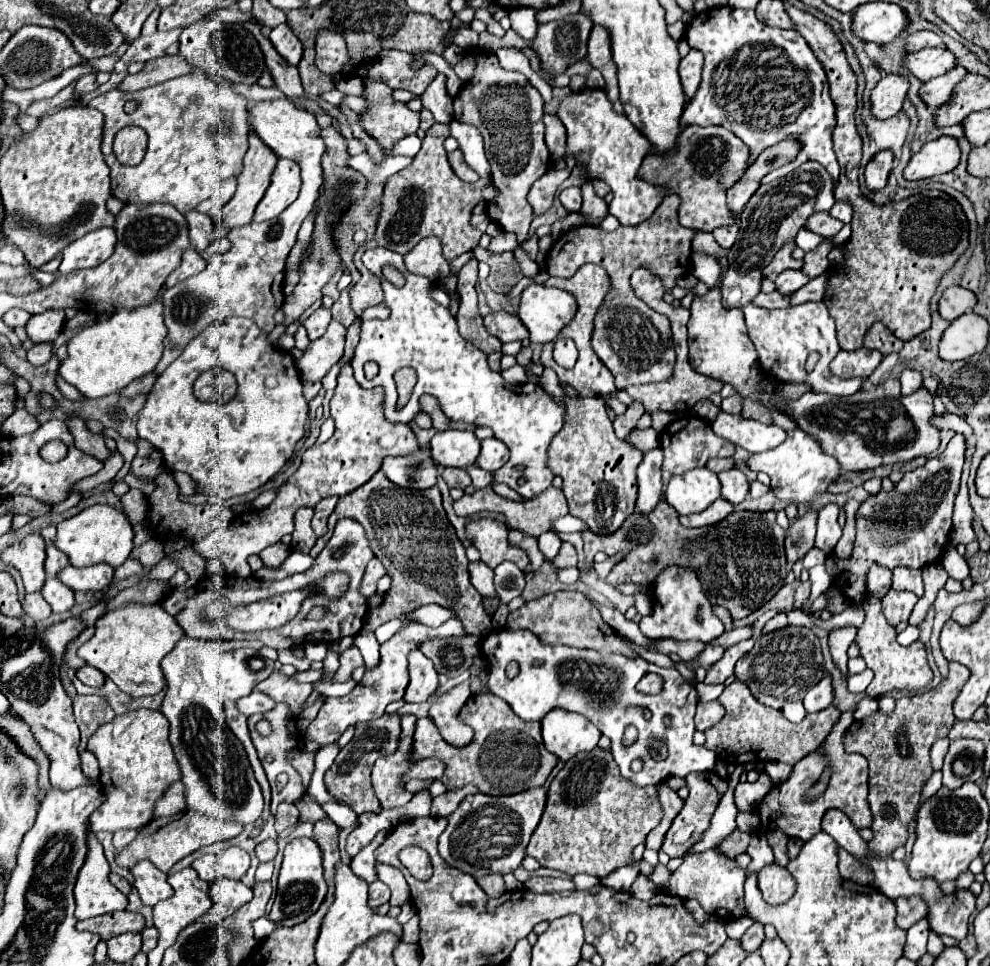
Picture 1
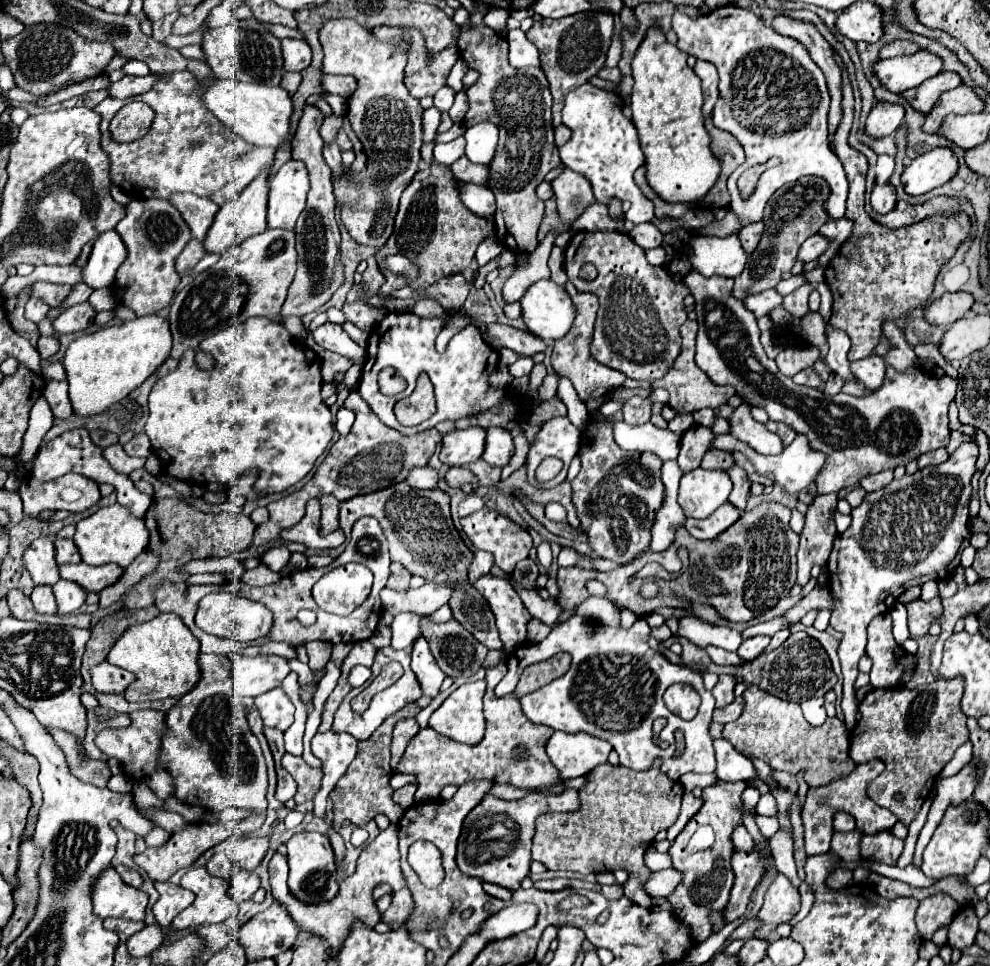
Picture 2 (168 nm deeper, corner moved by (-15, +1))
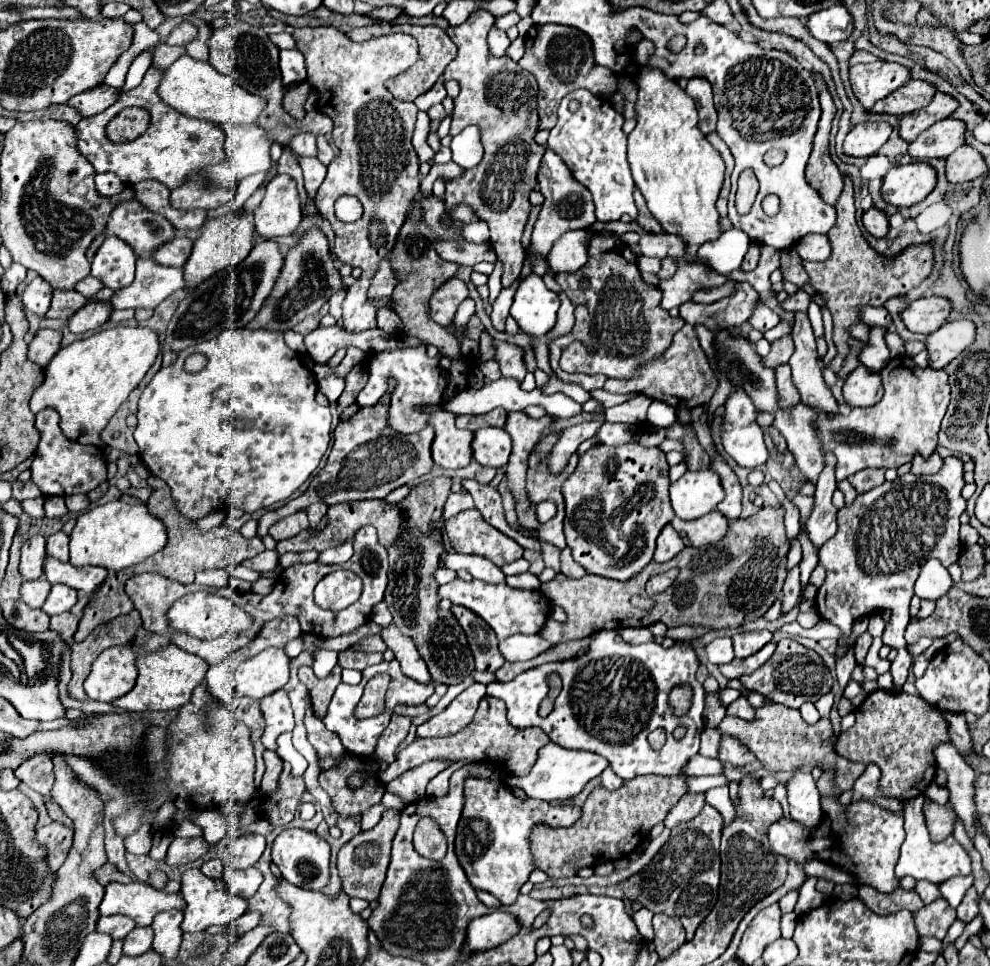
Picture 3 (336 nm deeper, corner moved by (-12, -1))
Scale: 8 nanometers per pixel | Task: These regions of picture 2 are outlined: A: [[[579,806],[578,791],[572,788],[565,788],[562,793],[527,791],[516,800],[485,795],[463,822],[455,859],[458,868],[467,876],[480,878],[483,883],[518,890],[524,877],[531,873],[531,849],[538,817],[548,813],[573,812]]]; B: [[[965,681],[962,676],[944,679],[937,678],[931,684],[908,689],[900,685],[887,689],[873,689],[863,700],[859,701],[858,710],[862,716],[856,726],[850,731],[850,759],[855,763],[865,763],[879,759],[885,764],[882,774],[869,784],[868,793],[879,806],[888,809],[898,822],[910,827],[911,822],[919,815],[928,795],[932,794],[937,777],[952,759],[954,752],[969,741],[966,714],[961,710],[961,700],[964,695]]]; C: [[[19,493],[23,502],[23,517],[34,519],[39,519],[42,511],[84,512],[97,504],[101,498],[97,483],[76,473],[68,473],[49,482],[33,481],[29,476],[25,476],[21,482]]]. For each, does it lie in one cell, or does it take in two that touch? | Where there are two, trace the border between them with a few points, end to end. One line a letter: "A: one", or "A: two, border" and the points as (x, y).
A: one
B: one
C: one

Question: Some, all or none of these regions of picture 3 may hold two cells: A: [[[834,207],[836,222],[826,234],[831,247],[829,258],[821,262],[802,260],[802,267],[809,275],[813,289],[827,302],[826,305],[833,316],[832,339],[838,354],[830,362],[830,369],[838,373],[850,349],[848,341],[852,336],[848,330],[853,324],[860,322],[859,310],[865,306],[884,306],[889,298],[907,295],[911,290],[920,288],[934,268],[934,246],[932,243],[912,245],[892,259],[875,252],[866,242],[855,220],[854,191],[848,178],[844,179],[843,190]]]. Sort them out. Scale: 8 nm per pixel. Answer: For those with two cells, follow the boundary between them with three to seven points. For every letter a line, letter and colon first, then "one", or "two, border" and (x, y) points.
A: one

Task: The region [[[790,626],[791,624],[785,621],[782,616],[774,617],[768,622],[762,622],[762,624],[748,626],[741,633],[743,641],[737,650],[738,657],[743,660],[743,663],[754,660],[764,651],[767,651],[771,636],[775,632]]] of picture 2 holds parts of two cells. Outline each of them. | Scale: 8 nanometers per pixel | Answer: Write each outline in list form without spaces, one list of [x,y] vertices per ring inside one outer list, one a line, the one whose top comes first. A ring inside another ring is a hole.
[[[782,616],[774,617],[768,622],[762,622],[762,624],[759,623],[754,626],[748,626],[748,628],[746,628],[741,633],[741,636],[742,640],[749,640],[749,638],[759,635],[771,637],[775,632],[779,632],[780,629],[787,628],[790,626],[791,624],[785,621]]]
[[[765,635],[754,636],[749,638],[749,640],[743,640],[737,650],[738,657],[743,660],[743,663],[752,661],[764,651],[767,651],[770,641],[771,637]]]

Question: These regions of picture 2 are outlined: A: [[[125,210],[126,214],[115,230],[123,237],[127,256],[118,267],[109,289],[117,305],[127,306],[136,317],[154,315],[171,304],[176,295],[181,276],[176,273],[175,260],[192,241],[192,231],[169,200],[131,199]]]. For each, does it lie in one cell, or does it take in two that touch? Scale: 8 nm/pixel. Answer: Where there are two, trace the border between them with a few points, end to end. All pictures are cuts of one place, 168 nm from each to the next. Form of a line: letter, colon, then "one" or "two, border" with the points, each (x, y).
A: one

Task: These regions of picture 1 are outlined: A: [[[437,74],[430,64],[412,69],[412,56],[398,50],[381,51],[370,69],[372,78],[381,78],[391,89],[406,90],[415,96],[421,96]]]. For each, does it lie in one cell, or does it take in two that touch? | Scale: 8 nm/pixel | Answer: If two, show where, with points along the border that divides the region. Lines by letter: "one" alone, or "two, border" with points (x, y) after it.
A: one

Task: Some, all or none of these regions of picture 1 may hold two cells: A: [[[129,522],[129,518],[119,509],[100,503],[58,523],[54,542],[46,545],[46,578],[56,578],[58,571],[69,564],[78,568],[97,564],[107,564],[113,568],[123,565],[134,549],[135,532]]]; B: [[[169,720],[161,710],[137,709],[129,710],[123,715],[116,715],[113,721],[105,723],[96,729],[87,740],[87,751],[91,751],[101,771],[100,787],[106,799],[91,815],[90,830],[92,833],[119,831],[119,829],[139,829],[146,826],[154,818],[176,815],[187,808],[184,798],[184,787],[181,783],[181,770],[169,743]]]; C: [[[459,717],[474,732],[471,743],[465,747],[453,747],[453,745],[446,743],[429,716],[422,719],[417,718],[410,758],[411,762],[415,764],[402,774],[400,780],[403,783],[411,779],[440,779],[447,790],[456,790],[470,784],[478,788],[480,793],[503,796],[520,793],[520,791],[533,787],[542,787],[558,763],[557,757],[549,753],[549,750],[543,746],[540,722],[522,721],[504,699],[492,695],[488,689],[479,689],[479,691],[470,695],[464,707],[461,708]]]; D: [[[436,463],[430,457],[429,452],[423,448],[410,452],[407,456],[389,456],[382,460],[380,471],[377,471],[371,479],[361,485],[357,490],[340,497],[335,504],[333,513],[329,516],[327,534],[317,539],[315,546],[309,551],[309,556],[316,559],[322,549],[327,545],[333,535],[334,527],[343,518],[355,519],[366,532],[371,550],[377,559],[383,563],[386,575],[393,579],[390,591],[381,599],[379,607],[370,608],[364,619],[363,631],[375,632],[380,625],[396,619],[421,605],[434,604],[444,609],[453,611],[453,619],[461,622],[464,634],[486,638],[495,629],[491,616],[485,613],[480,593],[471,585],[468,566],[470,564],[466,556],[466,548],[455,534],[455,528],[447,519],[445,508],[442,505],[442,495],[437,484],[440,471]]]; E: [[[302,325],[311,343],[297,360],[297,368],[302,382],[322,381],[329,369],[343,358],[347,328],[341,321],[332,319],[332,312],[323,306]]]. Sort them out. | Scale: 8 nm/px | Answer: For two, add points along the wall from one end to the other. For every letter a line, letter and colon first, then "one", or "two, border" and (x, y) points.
A: two, border (54, 542), (62, 553), (70, 563)
B: two, border (179, 780), (175, 780), (156, 799), (152, 812), (154, 817)
C: two, border (415, 763), (427, 757), (438, 758), (444, 765), (443, 773), (439, 778)
D: two, border (380, 469), (400, 488), (415, 490), (435, 486)
E: two, border (332, 319), (324, 332), (318, 338), (311, 341)

